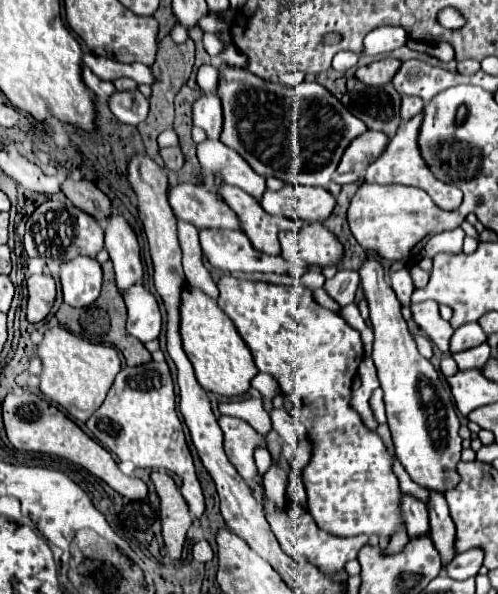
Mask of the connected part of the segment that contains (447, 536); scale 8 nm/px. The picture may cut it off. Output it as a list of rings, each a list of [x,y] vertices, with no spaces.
[[[430,493],[428,513],[430,513],[430,527],[432,527],[430,539],[442,557],[442,567],[446,567],[456,557],[456,547],[454,547],[456,527],[448,515],[448,505],[444,495]]]

